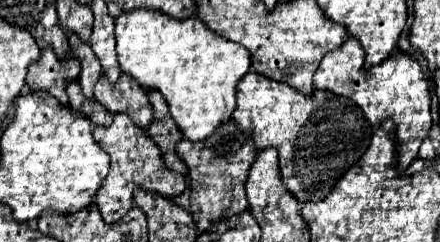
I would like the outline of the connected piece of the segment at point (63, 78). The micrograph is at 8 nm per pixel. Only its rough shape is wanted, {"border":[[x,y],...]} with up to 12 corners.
{"border":[[51,49],[29,67],[31,91],[67,105],[65,87],[77,81],[73,55],[61,61]]}

